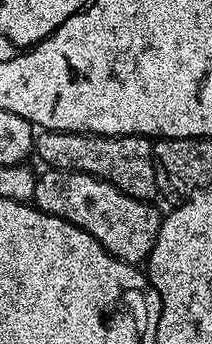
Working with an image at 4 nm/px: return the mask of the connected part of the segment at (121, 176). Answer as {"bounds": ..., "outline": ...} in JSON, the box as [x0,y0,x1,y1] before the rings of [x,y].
{"bounds":[34,129,157,201],"outline":[[[45,129],[34,137],[34,153],[50,169],[77,169],[110,182],[118,191],[139,201],[152,201],[157,196],[156,168],[152,158],[153,142],[143,135],[103,137],[101,133],[67,133]]]}

